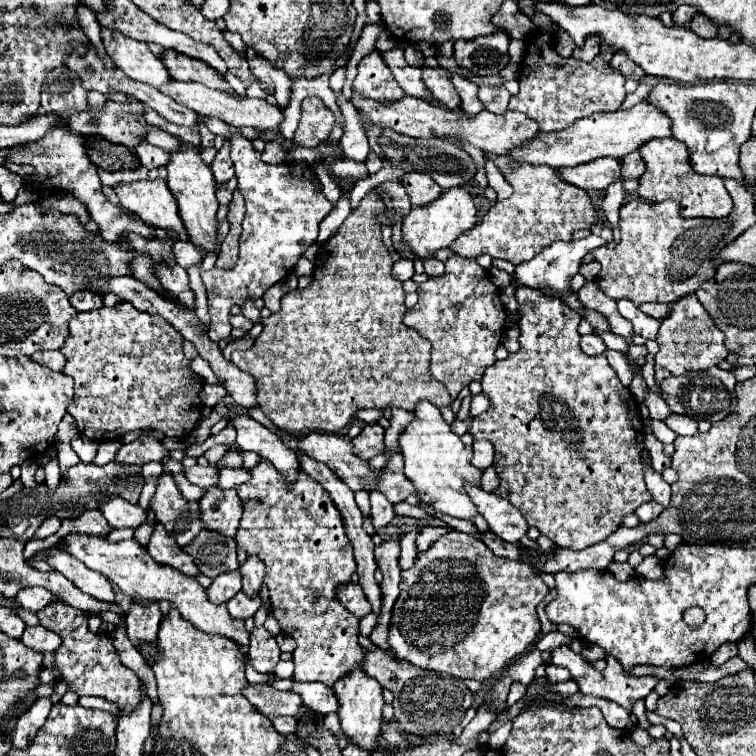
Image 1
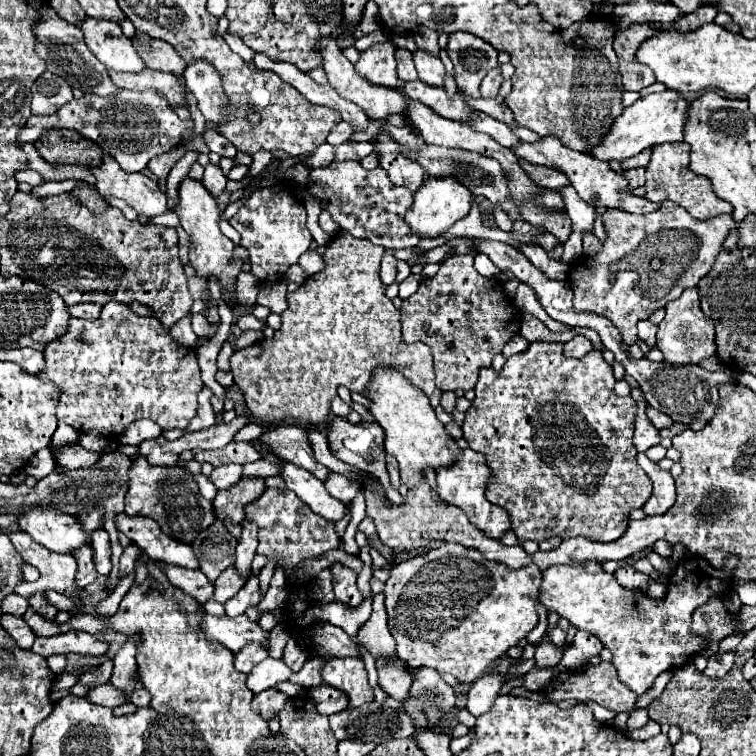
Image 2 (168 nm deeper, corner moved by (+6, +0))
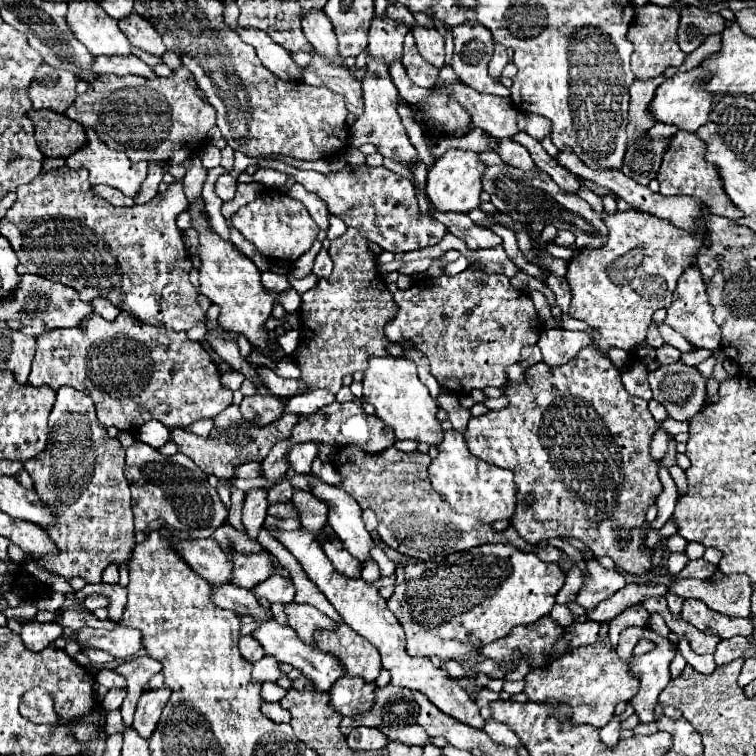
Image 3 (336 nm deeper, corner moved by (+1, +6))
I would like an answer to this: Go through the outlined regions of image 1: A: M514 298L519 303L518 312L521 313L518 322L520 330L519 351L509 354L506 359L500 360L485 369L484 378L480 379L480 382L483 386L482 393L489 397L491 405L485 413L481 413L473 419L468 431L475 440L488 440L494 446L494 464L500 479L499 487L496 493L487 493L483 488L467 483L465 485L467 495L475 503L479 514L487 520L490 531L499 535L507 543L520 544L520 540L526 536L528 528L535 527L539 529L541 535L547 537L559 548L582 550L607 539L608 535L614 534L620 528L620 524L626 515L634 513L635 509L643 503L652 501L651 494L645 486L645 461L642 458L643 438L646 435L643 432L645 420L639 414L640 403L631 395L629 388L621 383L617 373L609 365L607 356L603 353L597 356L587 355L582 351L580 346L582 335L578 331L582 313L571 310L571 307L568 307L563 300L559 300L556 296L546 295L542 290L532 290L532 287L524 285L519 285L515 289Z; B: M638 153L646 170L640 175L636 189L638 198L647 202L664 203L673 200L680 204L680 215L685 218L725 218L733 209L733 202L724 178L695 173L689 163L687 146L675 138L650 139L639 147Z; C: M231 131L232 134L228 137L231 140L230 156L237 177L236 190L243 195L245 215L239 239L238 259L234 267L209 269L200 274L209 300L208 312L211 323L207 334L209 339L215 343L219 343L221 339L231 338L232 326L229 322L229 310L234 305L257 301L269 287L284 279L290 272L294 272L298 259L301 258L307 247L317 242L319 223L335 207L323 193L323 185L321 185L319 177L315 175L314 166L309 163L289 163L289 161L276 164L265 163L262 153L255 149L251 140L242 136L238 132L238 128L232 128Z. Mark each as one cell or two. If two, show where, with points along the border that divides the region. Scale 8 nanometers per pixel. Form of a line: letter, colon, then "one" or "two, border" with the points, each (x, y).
A: two, border (495, 493), (506, 498), (530, 526)
B: one
C: one

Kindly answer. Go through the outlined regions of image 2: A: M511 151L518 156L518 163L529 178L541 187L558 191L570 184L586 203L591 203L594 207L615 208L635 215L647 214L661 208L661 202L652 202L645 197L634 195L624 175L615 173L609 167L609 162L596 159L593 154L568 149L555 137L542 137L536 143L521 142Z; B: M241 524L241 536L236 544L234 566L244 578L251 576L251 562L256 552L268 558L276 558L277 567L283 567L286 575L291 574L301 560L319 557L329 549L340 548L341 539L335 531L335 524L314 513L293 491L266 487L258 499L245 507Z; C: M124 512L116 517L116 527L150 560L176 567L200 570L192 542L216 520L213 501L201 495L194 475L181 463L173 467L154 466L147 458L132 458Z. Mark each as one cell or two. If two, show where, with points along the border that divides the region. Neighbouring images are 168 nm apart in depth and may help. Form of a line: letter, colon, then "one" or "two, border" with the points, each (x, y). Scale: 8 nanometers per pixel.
A: two, border (518, 158), (524, 158), (535, 164), (555, 167), (568, 178), (569, 183)
B: two, border (244, 520), (251, 521), (257, 527), (257, 551)
C: two, border (124, 513), (129, 516), (149, 516), (168, 536), (191, 544)

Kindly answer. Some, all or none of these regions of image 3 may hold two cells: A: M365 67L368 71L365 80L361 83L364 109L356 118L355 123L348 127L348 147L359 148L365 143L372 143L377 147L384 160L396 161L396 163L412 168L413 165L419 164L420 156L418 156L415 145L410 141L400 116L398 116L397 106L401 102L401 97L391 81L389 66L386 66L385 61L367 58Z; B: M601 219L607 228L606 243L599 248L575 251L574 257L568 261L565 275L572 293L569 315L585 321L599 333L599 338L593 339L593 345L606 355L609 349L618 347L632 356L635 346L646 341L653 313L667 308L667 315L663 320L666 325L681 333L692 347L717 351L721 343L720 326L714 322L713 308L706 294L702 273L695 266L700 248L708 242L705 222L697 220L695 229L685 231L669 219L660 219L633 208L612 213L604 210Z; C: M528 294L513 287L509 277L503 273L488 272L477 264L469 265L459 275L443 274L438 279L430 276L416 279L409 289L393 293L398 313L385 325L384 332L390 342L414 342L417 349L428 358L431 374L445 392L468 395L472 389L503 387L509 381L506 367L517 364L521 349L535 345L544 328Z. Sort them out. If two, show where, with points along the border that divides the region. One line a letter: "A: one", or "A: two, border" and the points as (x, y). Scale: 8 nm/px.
A: one
B: two, border (694, 266), (690, 266), (677, 279), (671, 296), (671, 302), (666, 307)
C: one

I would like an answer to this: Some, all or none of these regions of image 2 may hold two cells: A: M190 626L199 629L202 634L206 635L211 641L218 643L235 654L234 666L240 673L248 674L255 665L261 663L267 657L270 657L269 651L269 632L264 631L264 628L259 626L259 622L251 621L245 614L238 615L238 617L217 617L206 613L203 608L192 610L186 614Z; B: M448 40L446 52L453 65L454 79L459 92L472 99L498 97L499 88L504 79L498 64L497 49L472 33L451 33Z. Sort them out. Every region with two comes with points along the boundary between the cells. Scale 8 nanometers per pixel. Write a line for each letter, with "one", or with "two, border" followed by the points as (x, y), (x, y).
A: two, border (267, 650), (257, 642), (249, 642), (235, 654)
B: two, border (498, 65), (491, 68), (483, 76), (479, 86), (481, 97)

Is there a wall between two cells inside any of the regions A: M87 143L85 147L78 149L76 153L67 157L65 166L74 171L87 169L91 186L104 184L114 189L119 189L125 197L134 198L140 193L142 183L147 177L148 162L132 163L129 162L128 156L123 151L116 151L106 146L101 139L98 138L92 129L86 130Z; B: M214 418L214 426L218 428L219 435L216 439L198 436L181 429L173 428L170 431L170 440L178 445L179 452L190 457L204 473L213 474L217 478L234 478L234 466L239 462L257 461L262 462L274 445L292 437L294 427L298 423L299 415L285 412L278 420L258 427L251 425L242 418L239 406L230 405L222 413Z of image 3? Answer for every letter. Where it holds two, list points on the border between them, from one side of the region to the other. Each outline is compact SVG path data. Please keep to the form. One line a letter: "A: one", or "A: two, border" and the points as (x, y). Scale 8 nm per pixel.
A: one
B: one

